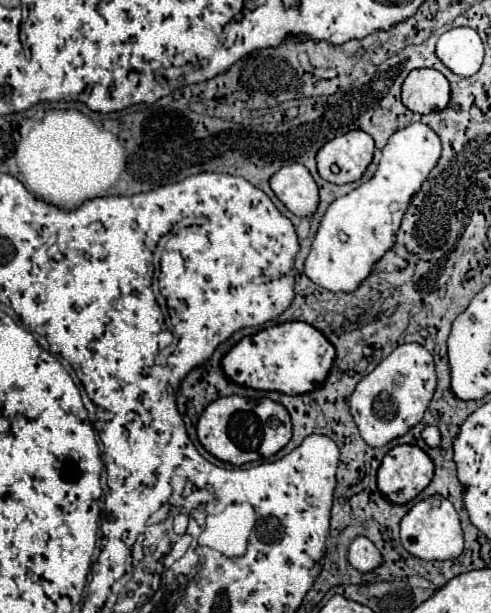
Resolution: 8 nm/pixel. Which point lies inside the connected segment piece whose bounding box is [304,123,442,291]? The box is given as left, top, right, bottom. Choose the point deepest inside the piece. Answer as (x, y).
(358, 228)

